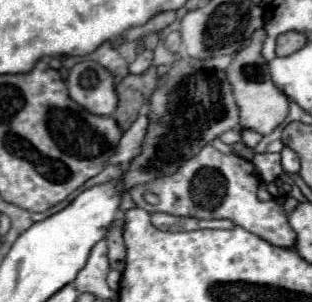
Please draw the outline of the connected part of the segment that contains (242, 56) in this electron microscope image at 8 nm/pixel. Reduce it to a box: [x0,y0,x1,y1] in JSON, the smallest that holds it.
[227,29,289,135]

